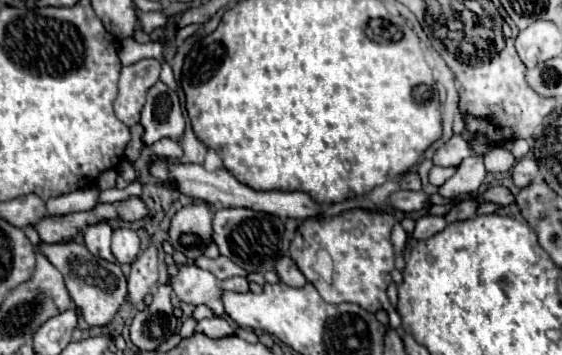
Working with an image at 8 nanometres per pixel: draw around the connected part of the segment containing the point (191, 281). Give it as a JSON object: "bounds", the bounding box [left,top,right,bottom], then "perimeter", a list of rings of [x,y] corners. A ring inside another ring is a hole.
{"bounds":[173,265,225,315],"perimeter":[[[183,265],[179,269],[179,275],[173,277],[173,291],[181,301],[187,301],[191,305],[207,305],[215,311],[215,315],[225,315],[221,301],[223,289],[211,271],[199,269],[197,265]]]}

